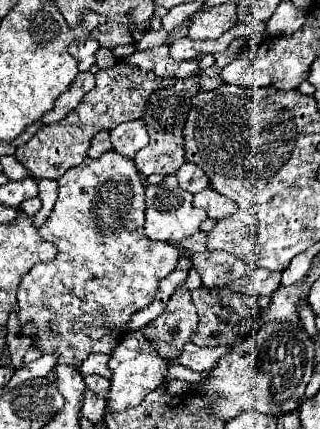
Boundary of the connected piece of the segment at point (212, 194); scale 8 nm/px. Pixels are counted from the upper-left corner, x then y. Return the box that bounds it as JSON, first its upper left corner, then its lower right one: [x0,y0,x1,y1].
[193,187,237,221]

